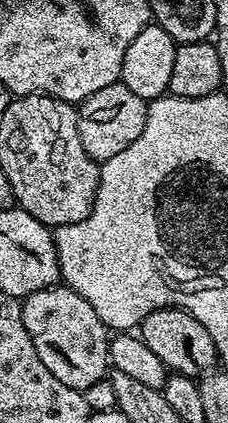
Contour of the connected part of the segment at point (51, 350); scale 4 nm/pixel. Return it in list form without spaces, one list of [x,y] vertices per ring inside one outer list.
[[[56,286],[29,294],[22,305],[25,330],[29,330],[29,338],[33,338],[37,358],[45,362],[45,370],[49,370],[57,382],[82,390],[108,375],[109,330],[81,294],[66,286]]]

